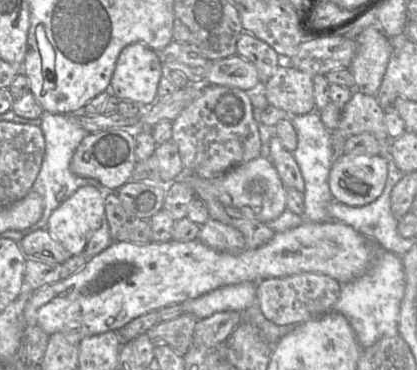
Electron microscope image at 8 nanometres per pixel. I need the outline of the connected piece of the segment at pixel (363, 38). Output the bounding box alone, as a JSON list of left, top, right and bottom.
[349,26,393,96]

